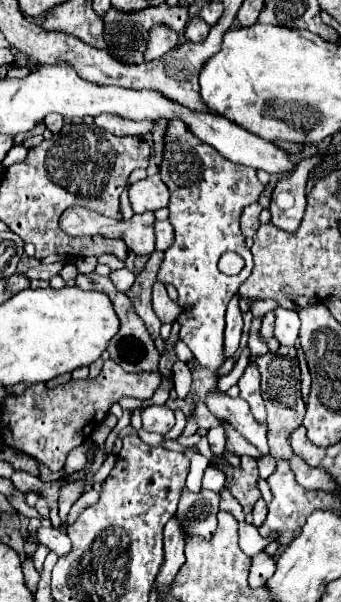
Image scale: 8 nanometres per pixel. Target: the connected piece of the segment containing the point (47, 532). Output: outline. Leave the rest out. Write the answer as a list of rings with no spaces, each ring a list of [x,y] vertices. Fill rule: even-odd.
[[[40,527],[34,535],[26,535],[26,543],[32,543],[34,537],[44,543],[48,549],[56,551],[58,555],[64,555],[70,551],[70,539],[62,533],[58,533],[54,527]]]

